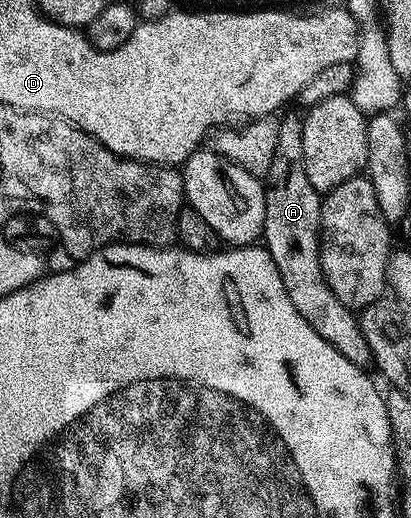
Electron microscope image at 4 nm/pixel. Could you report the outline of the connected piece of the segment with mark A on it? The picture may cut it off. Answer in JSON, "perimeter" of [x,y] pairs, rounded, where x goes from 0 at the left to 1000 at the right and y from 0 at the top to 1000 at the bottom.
{"perimeter":[[[681,282],[662,309],[657,334],[642,344],[647,367],[647,419],[637,438],[635,461],[642,477],[662,490],[672,517],[681,521],[681,537],[691,537],[691,560],[701,560],[701,575],[710,575],[710,591],[730,598],[730,614],[788,653],[847,699],[876,712],[903,701],[895,660],[881,643],[873,612],[849,595],[839,595],[808,568],[793,550],[779,506],[779,434],[783,431],[786,380],[749,351],[749,336],[732,315],[715,313],[703,324],[696,319],[696,286]]]}

